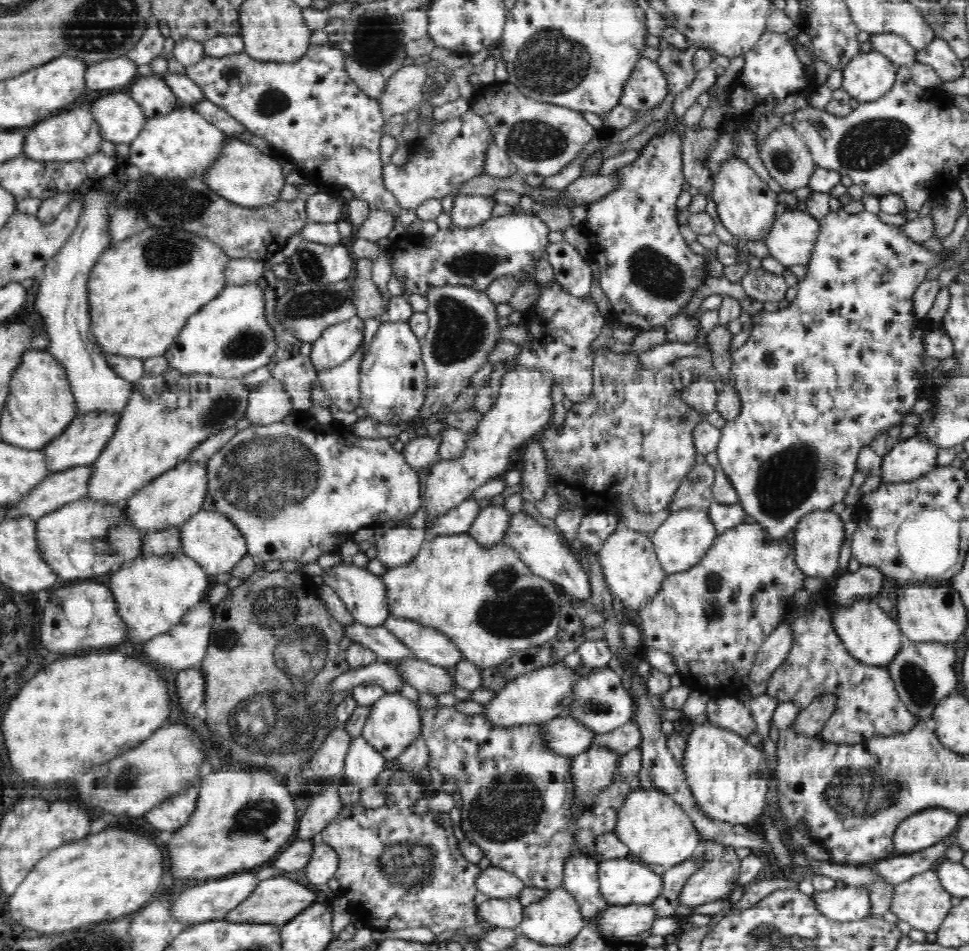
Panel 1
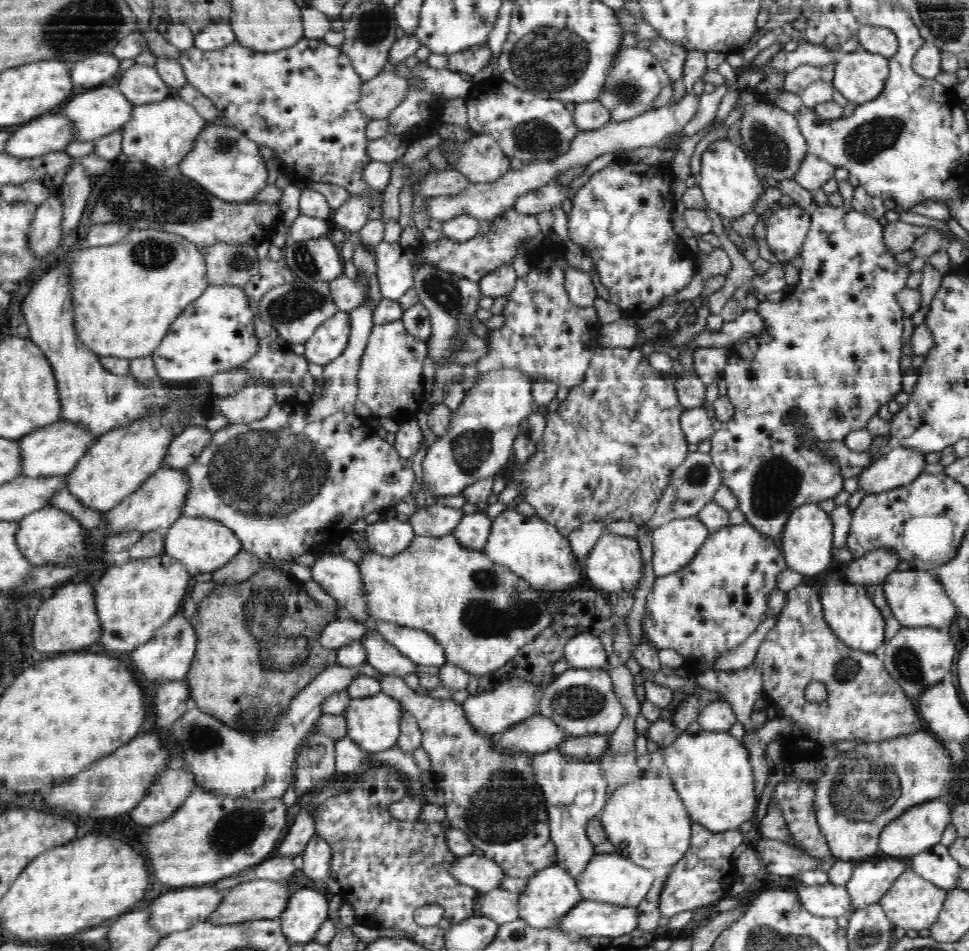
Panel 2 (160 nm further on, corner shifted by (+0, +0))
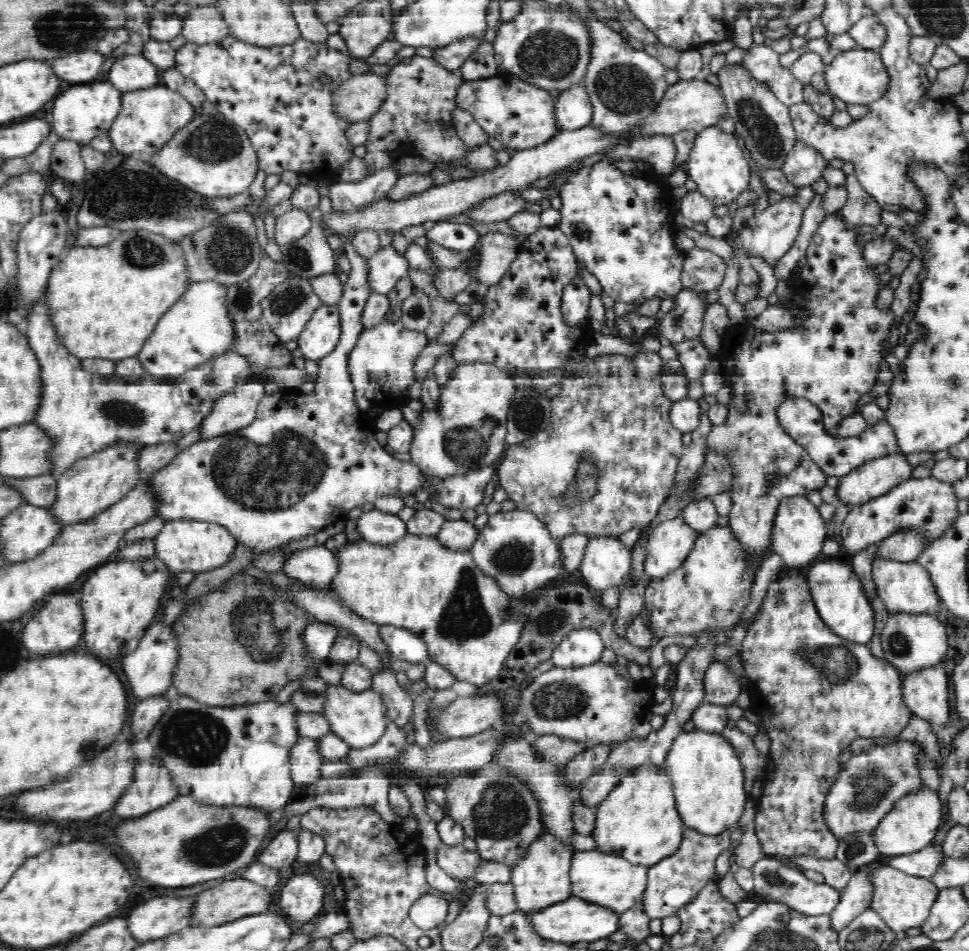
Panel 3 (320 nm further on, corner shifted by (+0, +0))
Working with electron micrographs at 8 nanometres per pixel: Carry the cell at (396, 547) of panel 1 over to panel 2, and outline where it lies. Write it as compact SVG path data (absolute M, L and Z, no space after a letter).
M380 517L367 522L365 539L370 550L383 557L394 557L409 548L415 538L413 526L396 518Z

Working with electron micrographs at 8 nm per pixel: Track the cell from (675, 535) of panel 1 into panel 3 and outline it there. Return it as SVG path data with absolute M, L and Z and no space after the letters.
M679 514L666 520L651 532L644 559L646 578L663 579L680 568L697 541L699 532Z

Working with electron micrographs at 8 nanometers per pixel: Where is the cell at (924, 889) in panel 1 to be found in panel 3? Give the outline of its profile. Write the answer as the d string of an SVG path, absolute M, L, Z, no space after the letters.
M877 864L868 865L873 880L872 900L870 908L875 910L879 917L894 933L918 928L929 917L930 909L937 900L940 889L930 879L906 874L892 866Z

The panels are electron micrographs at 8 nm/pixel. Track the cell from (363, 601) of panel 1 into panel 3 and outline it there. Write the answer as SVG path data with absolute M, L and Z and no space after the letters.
M325 545L298 549L286 554L281 571L287 577L299 580L304 587L330 590L340 572L340 559Z

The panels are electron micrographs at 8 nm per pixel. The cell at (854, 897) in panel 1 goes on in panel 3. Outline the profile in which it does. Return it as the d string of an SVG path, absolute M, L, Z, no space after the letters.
M764 855L750 869L756 894L785 903L799 913L810 916L829 915L837 908L838 901L841 900L841 891L836 887L826 882L817 883L808 879L803 871L790 865L783 857Z

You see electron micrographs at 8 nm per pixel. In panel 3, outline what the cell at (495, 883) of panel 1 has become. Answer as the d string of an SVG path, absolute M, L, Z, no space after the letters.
M444 843L439 846L436 858L440 868L460 881L463 878L472 878L475 868L482 860L478 852L466 850L462 844L450 846Z

